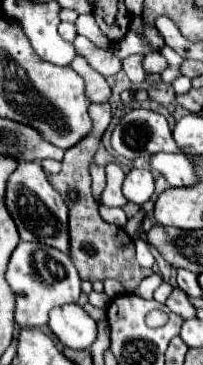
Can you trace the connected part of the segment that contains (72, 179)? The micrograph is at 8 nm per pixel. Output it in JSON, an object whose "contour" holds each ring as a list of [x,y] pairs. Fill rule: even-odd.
{"contour":[[[91,103],[89,115],[93,121],[93,131],[77,143],[77,147],[69,147],[65,151],[65,157],[61,161],[63,169],[57,175],[49,177],[49,183],[59,191],[59,195],[65,199],[65,205],[69,207],[69,233],[71,233],[71,259],[75,267],[79,269],[81,279],[87,281],[105,281],[115,279],[119,281],[127,293],[133,293],[139,283],[151,275],[151,269],[141,269],[141,265],[135,259],[135,243],[133,239],[117,225],[107,223],[99,215],[99,207],[91,195],[91,175],[89,175],[89,163],[93,161],[93,155],[99,149],[101,137],[111,121],[111,105],[109,103]]]}

